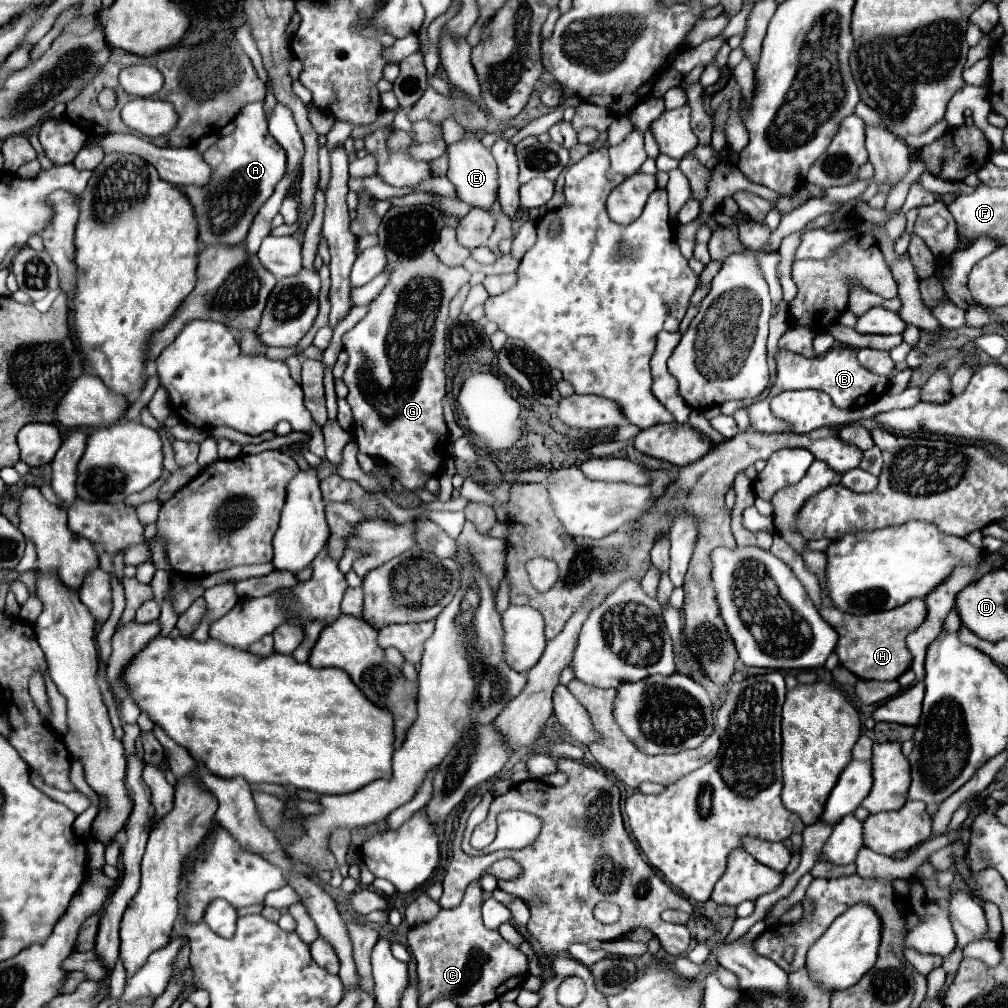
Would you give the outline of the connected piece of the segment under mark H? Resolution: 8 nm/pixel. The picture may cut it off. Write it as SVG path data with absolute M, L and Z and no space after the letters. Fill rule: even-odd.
M823 592L823 606L821 616L825 622L833 622L831 626L839 634L835 654L839 656L841 666L845 666L851 674L863 680L895 680L911 666L911 652L905 646L905 638L911 630L915 630L925 620L927 608L921 598L909 600L907 604L887 610L887 612L875 612L875 614L863 614L853 616L837 610L827 594Z

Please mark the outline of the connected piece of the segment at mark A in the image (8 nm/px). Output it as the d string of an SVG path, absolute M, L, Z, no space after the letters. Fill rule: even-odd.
M263 102L247 104L235 118L235 130L219 138L203 154L203 160L211 166L211 180L199 188L181 188L197 218L197 240L203 246L239 246L245 242L259 208L269 200L285 174L287 158L267 130Z

